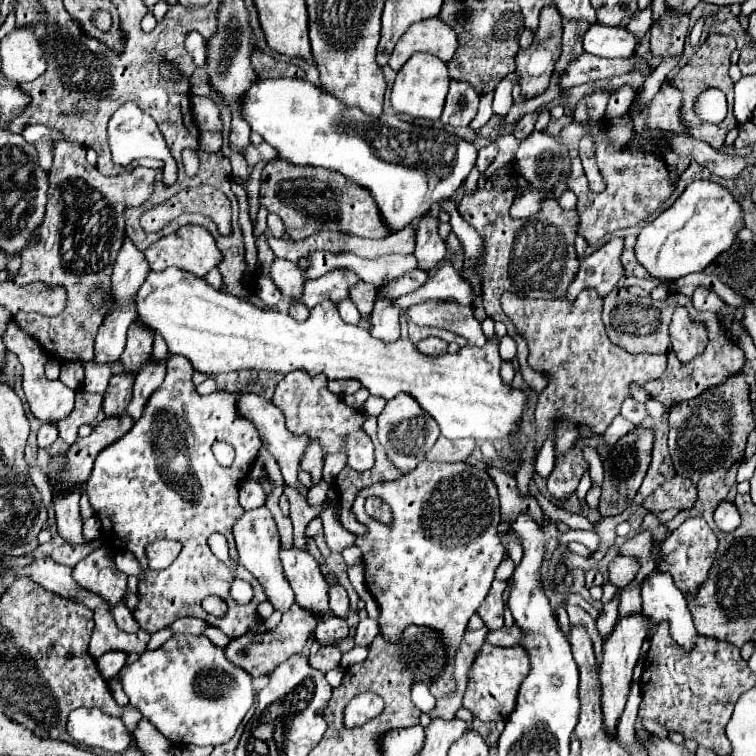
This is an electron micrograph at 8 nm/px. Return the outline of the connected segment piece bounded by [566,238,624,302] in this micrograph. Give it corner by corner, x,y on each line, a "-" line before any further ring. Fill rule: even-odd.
612,238
600,250
586,256
580,262
580,270
574,282
570,284
566,298
574,302
578,292
584,288
594,288
598,296
606,296
618,284
618,280
624,278
624,270
620,264
622,248
624,248
622,238

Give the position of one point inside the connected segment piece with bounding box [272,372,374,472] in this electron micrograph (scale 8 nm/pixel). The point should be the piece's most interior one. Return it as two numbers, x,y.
310,409

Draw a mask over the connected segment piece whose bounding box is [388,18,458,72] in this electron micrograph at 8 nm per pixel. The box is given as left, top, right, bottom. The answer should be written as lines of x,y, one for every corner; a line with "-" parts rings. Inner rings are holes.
438,18
422,20
410,26
402,34
402,38
398,40
388,60
388,66
394,72
398,72
406,64
406,60
416,52
430,52
436,58
440,58
442,62
448,62
454,56
456,48
458,48
458,38
454,30
450,30
450,26
446,26

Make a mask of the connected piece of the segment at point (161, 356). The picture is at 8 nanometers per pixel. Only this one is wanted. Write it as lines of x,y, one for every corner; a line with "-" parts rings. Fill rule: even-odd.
154,334
152,357
155,362
164,360
168,356
168,348
159,334

